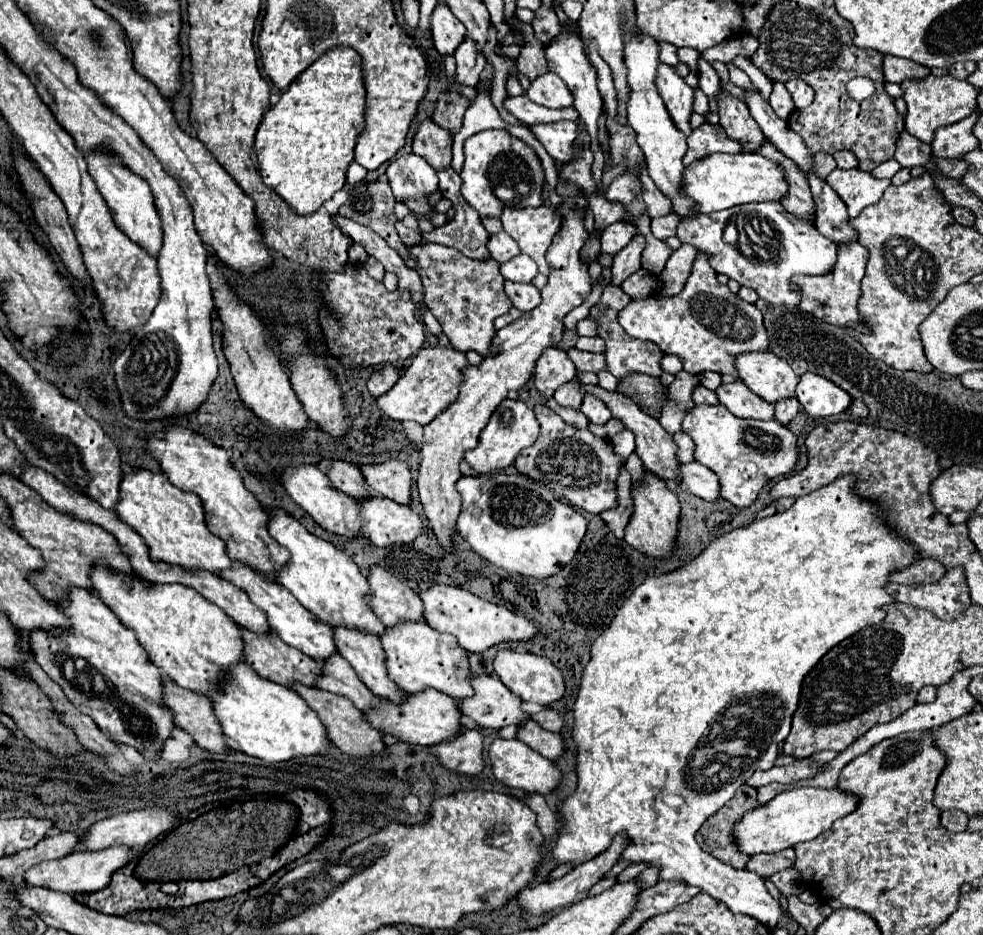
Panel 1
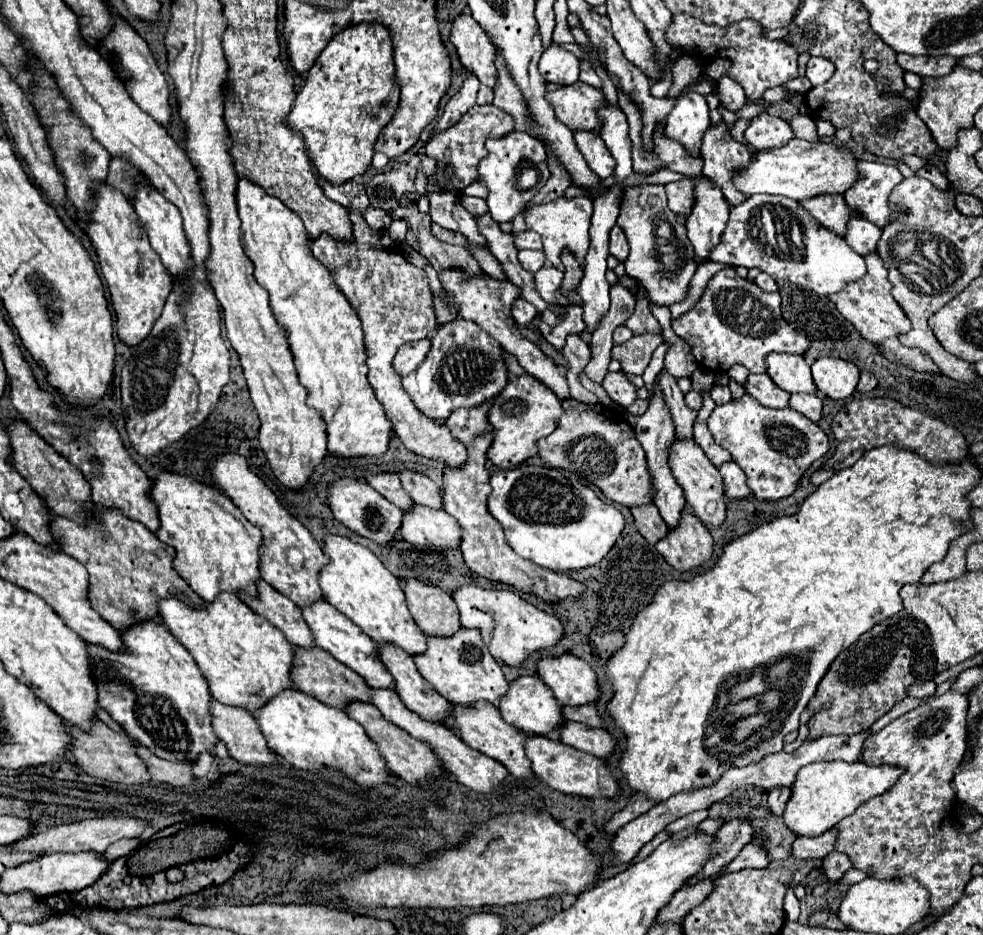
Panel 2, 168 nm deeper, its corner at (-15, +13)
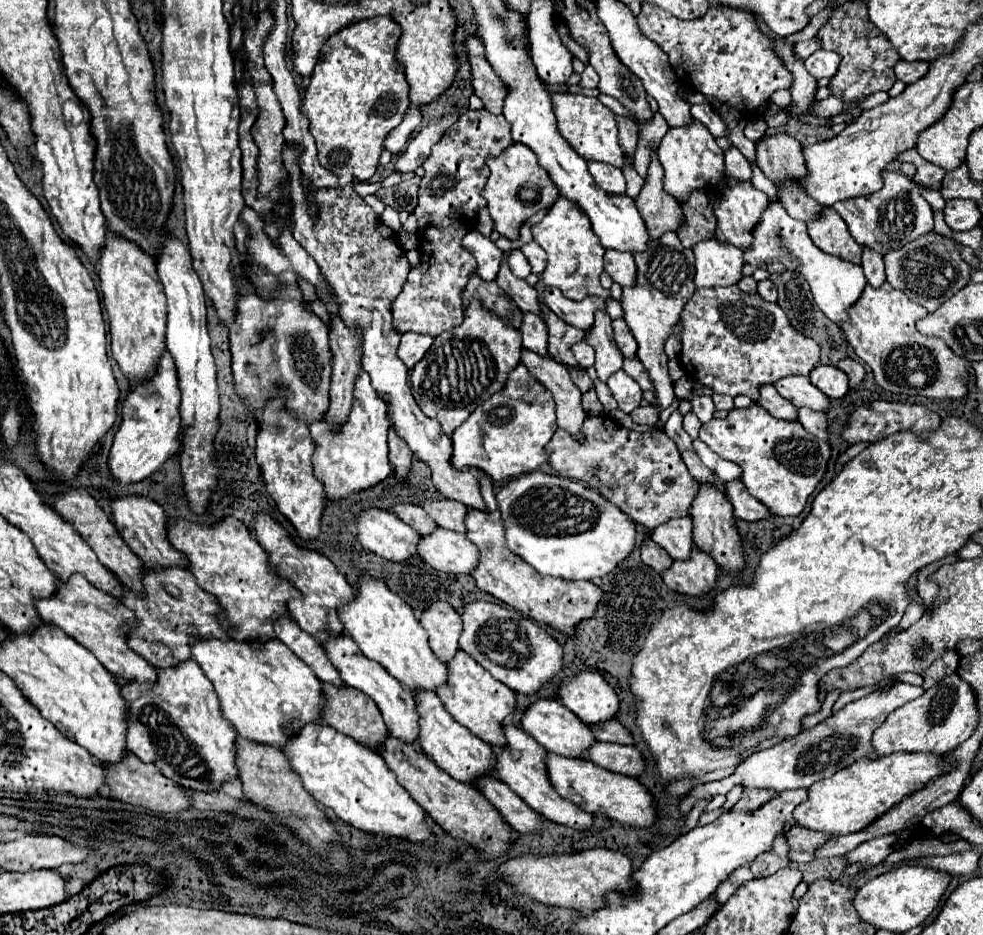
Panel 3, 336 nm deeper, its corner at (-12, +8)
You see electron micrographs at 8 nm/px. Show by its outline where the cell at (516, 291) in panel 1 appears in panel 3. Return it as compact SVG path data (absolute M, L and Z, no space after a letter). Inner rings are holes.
M545 287L543 301L559 319L583 331L587 331L593 325L595 311L605 309L605 301L601 297L585 297L583 301L573 301L553 287Z

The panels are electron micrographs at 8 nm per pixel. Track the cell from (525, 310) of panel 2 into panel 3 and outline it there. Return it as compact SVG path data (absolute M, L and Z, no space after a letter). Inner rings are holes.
M523 313L523 323L519 331L523 335L525 349L531 349L543 357L547 355L547 327L539 315Z

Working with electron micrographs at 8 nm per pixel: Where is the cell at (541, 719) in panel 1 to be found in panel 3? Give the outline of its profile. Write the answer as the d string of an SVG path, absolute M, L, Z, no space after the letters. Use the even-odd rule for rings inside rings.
M609 719L609 721L603 721L603 723L593 723L593 725L589 725L589 729L593 731L597 741L633 745L633 739L631 739L629 731L617 719Z

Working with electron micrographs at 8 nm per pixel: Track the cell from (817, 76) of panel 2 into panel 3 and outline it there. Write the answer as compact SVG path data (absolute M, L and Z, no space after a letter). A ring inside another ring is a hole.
M815 51L807 61L805 61L805 69L815 77L815 79L823 79L823 77L833 77L837 73L841 57L833 51Z

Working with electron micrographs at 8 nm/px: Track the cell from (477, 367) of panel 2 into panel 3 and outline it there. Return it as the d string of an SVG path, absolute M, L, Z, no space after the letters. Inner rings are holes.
M471 301L465 309L463 323L453 331L437 335L435 343L425 353L423 361L411 369L411 393L419 403L421 411L427 417L437 419L447 435L453 435L453 429L465 423L469 413L473 413L477 405L483 405L493 393L503 389L509 373L519 365L519 353L521 353L521 333L515 327L507 327L503 319L485 311L477 301Z

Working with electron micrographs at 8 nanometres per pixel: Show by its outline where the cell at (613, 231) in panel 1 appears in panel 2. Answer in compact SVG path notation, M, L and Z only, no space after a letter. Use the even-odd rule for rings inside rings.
M614 226L610 232L610 256L618 258L620 262L628 258L628 244L626 244L626 236L620 226Z

